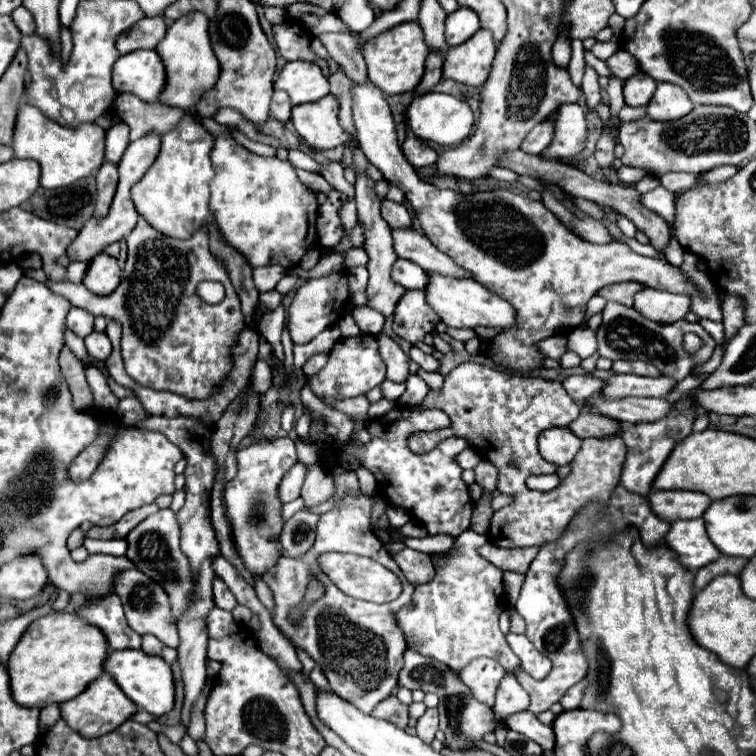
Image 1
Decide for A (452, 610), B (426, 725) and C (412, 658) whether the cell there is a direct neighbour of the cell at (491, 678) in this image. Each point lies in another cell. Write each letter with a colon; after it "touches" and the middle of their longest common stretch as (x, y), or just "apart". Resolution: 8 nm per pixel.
A: touches (469, 662)
B: apart
C: touches (473, 695)

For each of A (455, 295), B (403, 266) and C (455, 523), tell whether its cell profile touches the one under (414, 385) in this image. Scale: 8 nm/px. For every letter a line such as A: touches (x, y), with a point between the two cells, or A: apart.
A: apart
B: apart
C: touches (407, 406)

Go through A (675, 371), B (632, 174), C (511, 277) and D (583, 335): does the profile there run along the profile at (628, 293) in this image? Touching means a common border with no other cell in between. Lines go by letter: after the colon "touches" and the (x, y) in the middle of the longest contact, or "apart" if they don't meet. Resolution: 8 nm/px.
A: touches (620, 303)
B: apart
C: touches (621, 282)
D: apart

